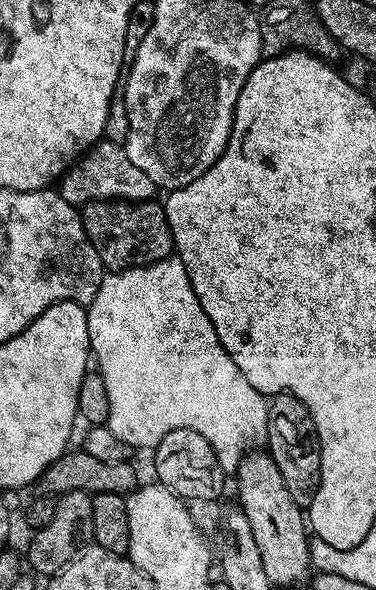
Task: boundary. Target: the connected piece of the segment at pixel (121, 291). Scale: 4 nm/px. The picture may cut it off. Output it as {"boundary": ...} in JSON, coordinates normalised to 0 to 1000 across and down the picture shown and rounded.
{"boundary":[[[447,437],[412,442],[386,453],[343,454],[330,461],[271,466],[263,492],[247,510],[234,515],[231,527],[237,531],[231,539],[237,595],[253,612],[255,629],[266,631],[274,647],[285,647],[285,681],[295,681],[285,724],[295,729],[295,736],[306,736],[306,742],[316,742],[316,749],[343,754],[354,763],[364,763],[364,759],[407,763],[415,761],[418,751],[431,742],[455,736],[455,729],[468,725],[519,729],[529,736],[540,736],[540,742],[551,742],[561,763],[572,763],[582,790],[601,803],[628,802],[641,778],[660,773],[686,756],[707,751],[715,737],[715,678],[689,661],[678,661],[678,654],[668,654],[668,647],[657,647],[657,641],[646,641],[646,634],[625,620],[625,614],[614,614],[609,602],[582,593],[577,573],[553,551],[551,532],[540,525],[540,519],[529,519],[529,505],[519,505],[519,492],[508,485],[503,466],[479,437]]]}

